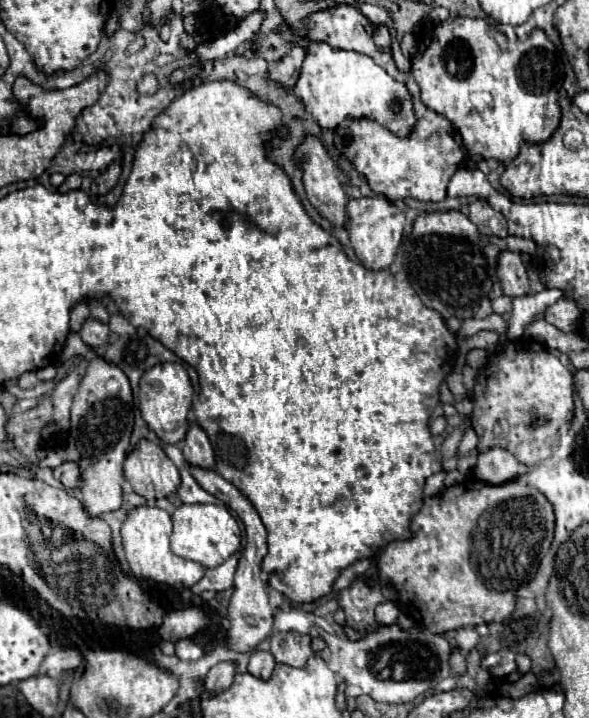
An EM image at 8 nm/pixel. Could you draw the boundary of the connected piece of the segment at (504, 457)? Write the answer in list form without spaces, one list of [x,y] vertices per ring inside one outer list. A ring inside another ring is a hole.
[[[491,448],[479,454],[475,476],[487,484],[505,484],[529,470],[531,468],[523,462],[517,462],[517,458],[511,452],[503,448]]]

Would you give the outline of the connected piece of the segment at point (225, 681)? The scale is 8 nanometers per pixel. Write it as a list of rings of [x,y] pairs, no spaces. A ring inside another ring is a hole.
[[[219,662],[209,670],[205,678],[205,688],[209,692],[223,692],[233,684],[233,678],[235,678],[235,662]]]

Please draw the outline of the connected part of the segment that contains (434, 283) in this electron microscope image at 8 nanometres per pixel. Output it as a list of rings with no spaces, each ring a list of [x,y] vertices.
[[[429,212],[421,214],[413,224],[409,258],[407,258],[407,276],[409,284],[421,298],[421,302],[437,310],[445,320],[451,316],[461,322],[475,318],[479,310],[479,300],[483,292],[487,294],[493,284],[493,274],[499,254],[507,248],[520,254],[534,255],[536,244],[531,239],[517,236],[497,238],[485,236],[477,226],[461,212]]]

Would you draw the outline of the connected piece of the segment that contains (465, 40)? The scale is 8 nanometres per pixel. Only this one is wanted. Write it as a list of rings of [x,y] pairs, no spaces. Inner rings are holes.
[[[457,16],[433,26],[429,46],[411,58],[411,74],[421,88],[423,104],[445,116],[461,132],[469,154],[483,156],[485,160],[507,162],[519,154],[521,142],[549,140],[559,126],[561,108],[557,104],[559,94],[553,80],[553,66],[557,58],[557,46],[541,28],[535,28],[525,40],[517,38],[511,42],[483,18]]]

